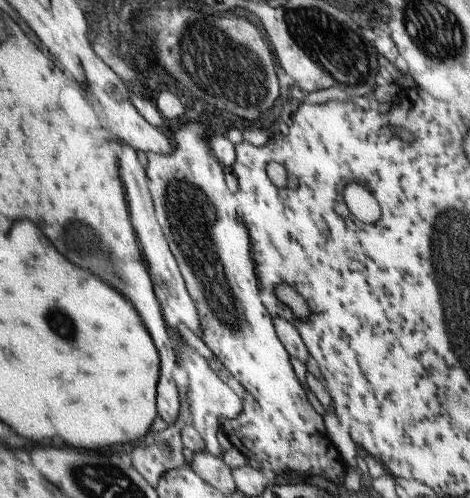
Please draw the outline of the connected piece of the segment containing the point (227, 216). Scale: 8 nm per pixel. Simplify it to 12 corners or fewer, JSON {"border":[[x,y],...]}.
{"border":[[189,122],[149,192],[201,340],[265,414],[323,432],[251,238]]}

